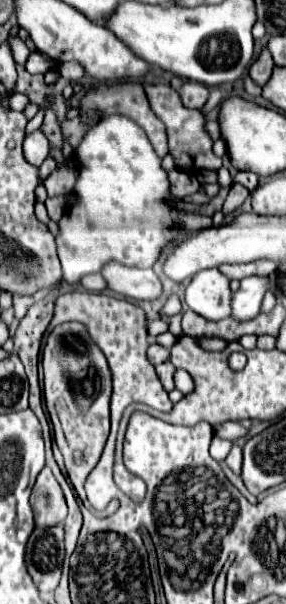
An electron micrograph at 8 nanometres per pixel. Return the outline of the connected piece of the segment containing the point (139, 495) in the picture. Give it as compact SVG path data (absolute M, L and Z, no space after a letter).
M125 409L123 413L123 419L121 419L121 425L119 425L119 435L117 435L117 443L115 443L115 467L113 467L113 479L117 483L117 487L129 497L133 499L135 503L141 503L145 499L146 488L142 479L139 479L137 475L129 473L123 465L123 459L121 459L121 443L123 443L123 435L125 435L125 427L127 427L127 421L131 417L131 409Z

